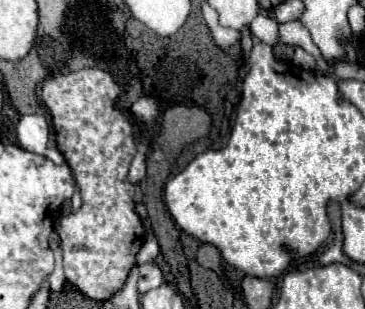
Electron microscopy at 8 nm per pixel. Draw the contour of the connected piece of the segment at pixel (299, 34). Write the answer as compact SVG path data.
M287 22L279 26L279 36L285 44L289 46L301 46L303 50L307 50L309 54L315 56L317 60L317 72L327 72L329 64L325 62L325 58L321 56L321 52L317 50L317 46L313 46L313 40L309 38L309 34L305 34L305 26L301 26L301 22Z

